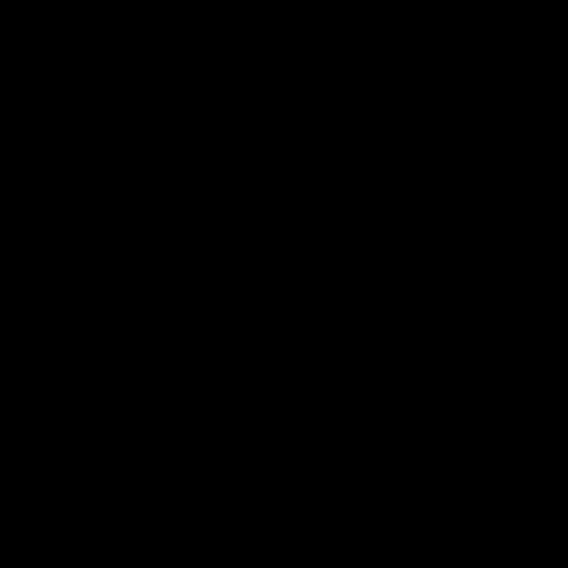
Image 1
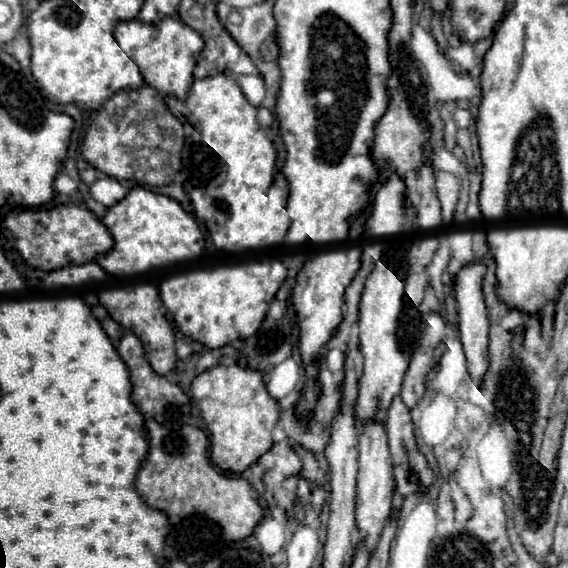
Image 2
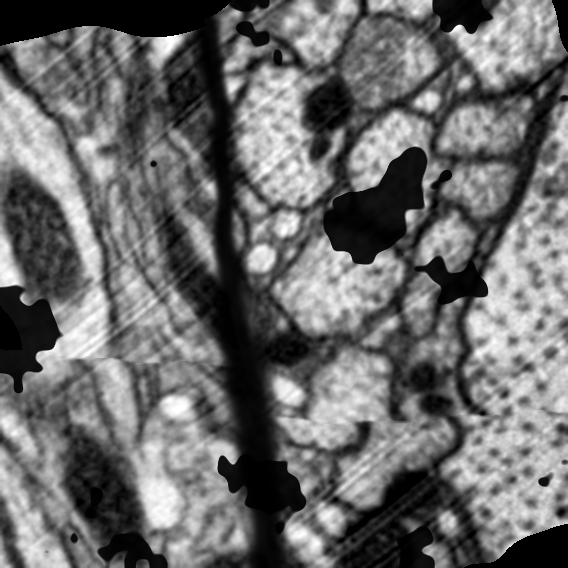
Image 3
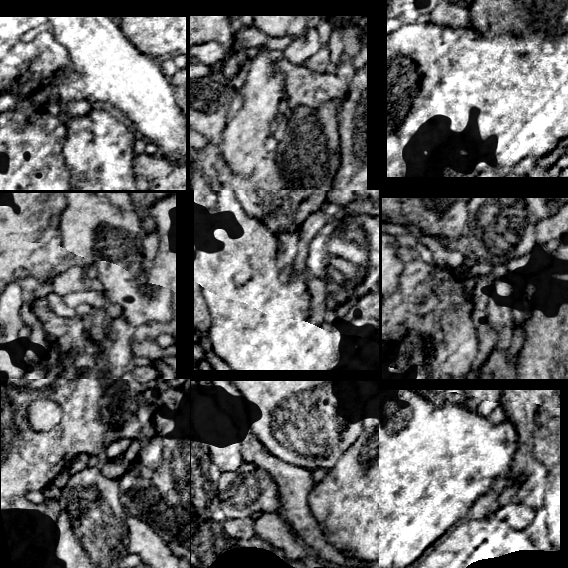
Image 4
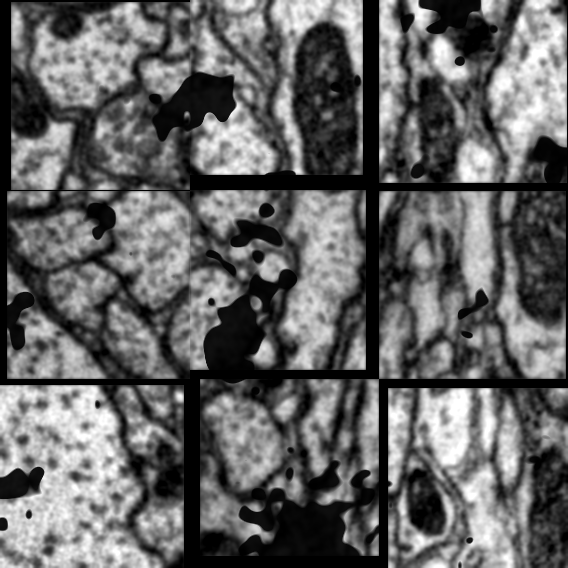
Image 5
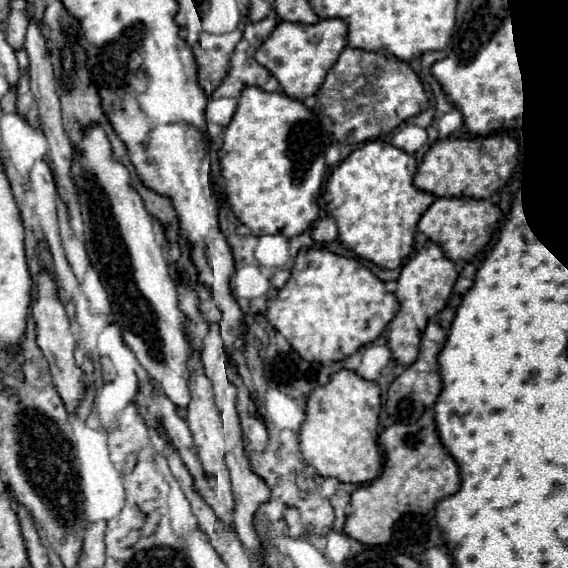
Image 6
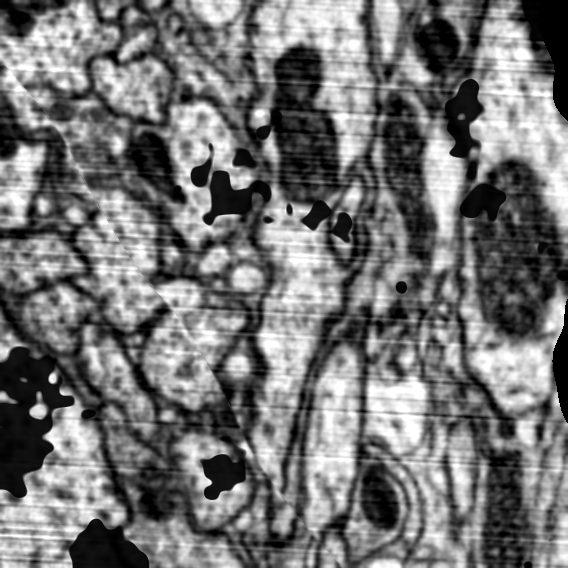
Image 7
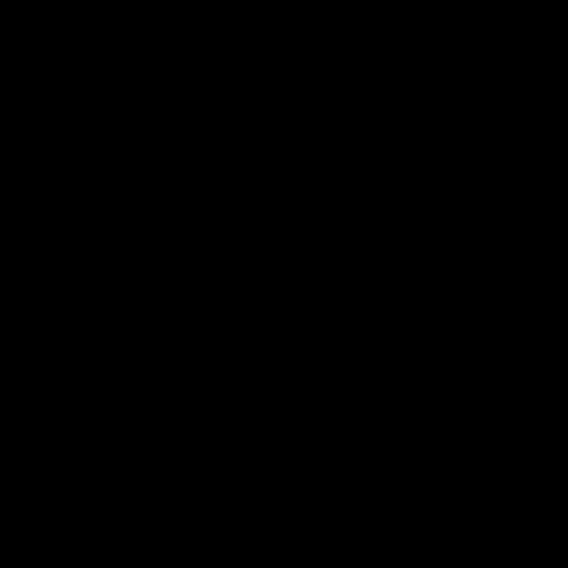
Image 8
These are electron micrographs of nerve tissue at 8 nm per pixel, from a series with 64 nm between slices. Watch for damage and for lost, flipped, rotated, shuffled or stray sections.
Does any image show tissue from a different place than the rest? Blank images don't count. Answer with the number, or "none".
4

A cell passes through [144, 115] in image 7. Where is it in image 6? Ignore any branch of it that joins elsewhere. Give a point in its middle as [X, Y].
[299, 56]

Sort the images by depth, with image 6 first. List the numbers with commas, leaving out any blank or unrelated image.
6, 3, 2, 5, 7

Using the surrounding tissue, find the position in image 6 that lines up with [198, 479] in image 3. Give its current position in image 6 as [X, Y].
[134, 471]

